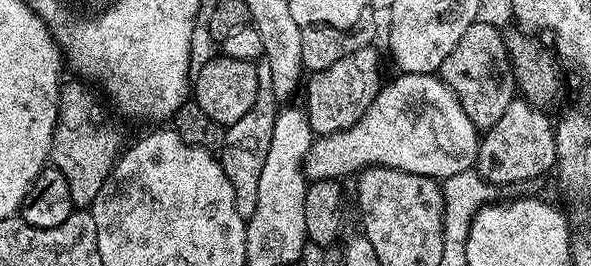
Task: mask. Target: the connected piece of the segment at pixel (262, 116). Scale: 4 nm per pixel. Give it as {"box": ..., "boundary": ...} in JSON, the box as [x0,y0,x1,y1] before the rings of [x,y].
{"box":[219,57,279,221],"boundary":[[[262,57],[257,60],[259,73],[259,93],[255,93],[255,105],[225,128],[225,143],[221,146],[219,158],[223,165],[223,173],[227,173],[227,181],[231,181],[231,189],[235,191],[235,209],[239,217],[246,221],[255,213],[255,205],[259,201],[259,177],[263,173],[263,165],[267,162],[267,149],[271,149],[271,129],[275,127],[275,117],[279,110],[279,100],[271,85],[271,65]]]}

